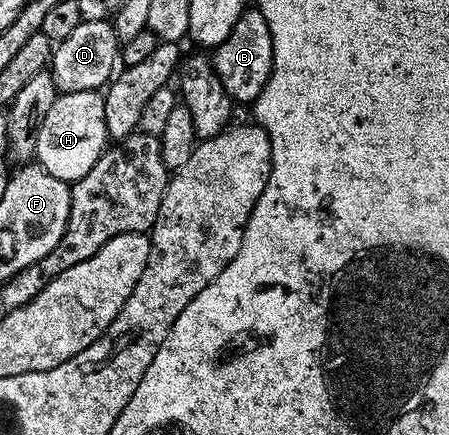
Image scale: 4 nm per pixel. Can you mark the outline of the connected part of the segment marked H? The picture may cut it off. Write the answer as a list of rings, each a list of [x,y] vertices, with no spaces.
[[[80,90],[79,92],[63,92],[52,102],[48,114],[44,114],[44,122],[36,138],[34,155],[36,162],[52,178],[60,178],[73,182],[84,178],[92,166],[102,157],[108,147],[106,122],[104,120],[105,95],[101,91]]]

